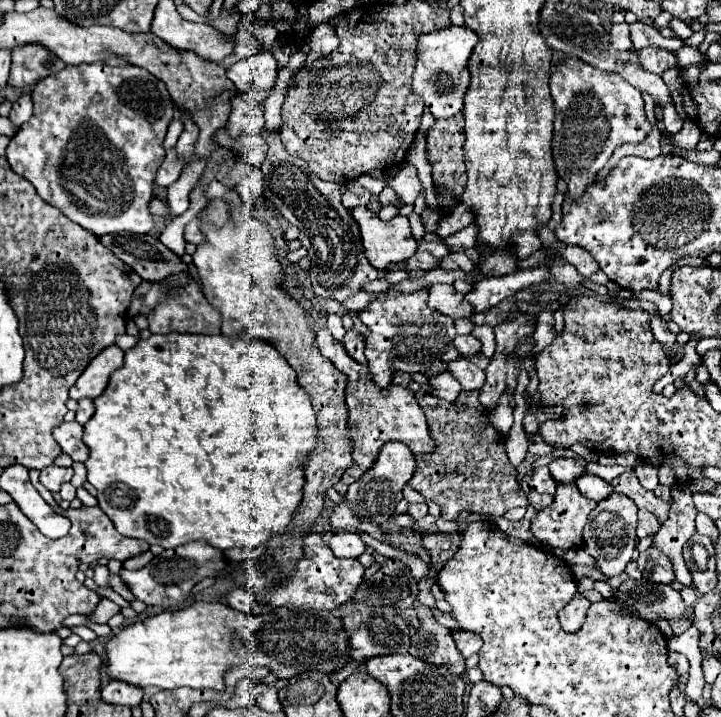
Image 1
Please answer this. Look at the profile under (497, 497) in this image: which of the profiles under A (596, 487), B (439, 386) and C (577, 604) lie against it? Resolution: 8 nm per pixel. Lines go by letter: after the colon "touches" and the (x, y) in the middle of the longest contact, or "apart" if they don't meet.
A: apart
B: touches (444, 399)
C: apart

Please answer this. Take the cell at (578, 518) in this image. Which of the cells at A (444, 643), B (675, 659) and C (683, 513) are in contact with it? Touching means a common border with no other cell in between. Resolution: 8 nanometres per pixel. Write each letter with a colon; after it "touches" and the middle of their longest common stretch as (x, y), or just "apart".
A: apart
B: apart
C: apart

